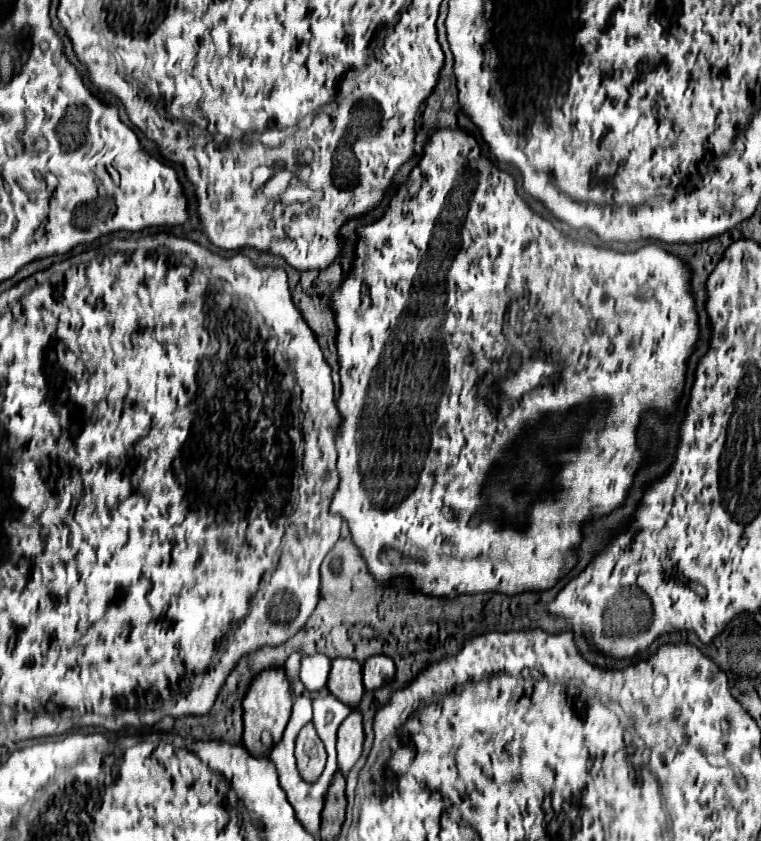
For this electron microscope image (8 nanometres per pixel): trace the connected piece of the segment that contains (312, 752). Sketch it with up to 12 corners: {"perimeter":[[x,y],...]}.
{"perimeter":[[312,724],[296,738],[298,772],[318,780],[326,750]]}

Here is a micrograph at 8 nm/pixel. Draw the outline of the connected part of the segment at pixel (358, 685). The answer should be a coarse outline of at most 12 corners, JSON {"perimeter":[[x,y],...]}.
{"perimeter":[[332,660],[328,688],[356,708],[366,692],[356,660]]}

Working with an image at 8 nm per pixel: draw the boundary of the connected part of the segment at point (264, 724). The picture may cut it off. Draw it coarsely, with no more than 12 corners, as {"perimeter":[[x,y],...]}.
{"perimeter":[[284,668],[254,678],[244,706],[244,748],[266,756],[260,734],[282,738],[292,692]]}

